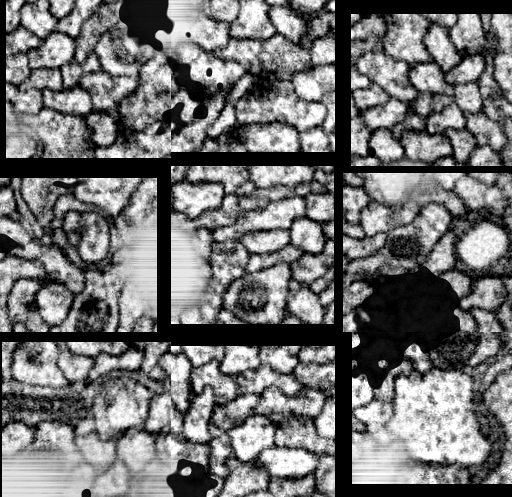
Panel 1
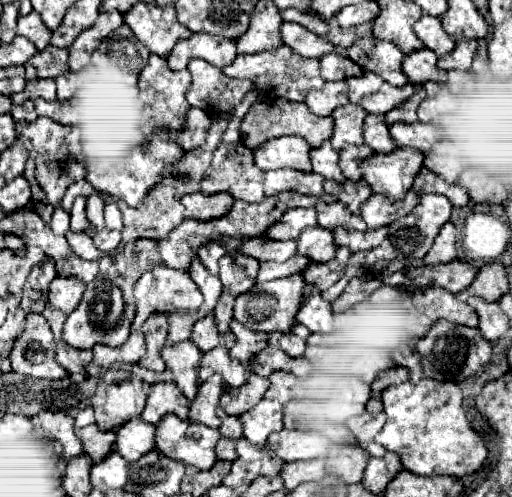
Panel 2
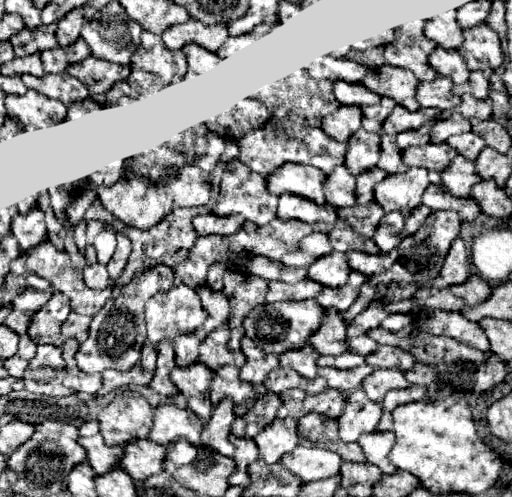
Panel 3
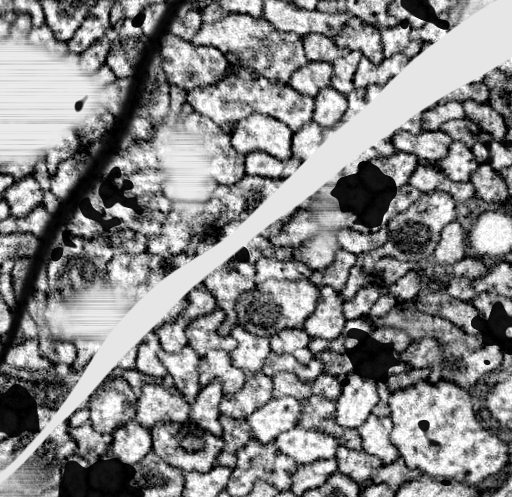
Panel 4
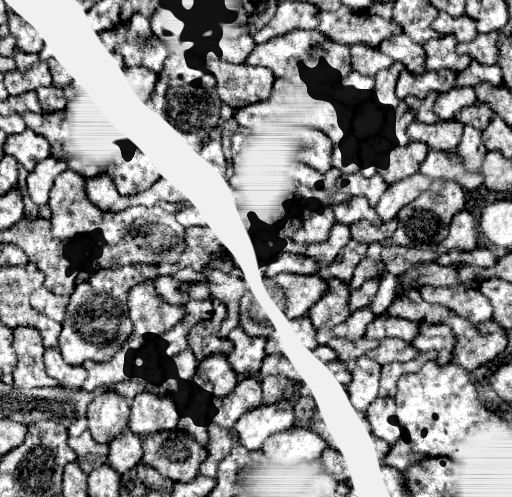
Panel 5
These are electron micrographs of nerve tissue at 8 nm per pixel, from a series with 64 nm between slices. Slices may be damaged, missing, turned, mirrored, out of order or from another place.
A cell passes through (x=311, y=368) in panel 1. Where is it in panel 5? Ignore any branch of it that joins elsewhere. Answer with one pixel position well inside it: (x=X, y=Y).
(x=347, y=351)

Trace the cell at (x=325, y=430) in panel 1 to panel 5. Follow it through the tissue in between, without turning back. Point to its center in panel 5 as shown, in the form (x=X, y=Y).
(x=363, y=390)

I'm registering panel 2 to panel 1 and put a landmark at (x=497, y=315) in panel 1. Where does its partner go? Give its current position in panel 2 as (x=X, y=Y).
(x=496, y=309)

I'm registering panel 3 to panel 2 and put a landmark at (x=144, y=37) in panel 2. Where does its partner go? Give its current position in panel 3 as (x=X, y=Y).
(x=135, y=16)

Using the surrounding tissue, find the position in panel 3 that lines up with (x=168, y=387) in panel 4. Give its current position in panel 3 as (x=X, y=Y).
(x=183, y=407)

